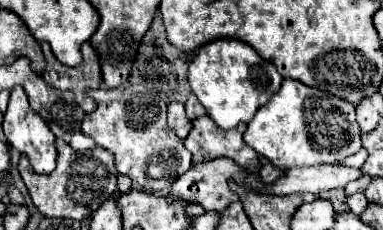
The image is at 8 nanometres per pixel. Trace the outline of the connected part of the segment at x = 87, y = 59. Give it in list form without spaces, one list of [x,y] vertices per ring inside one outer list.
[[[90,42],[82,44],[82,64],[76,68],[68,68],[64,64],[60,64],[50,46],[42,44],[42,52],[46,58],[46,70],[42,72],[42,78],[60,90],[70,90],[76,98],[76,102],[86,108],[84,112],[92,112],[96,108],[96,104],[86,96],[88,88],[100,88],[102,86],[102,74],[100,74],[100,64],[98,64],[98,56],[96,50],[90,46]]]

